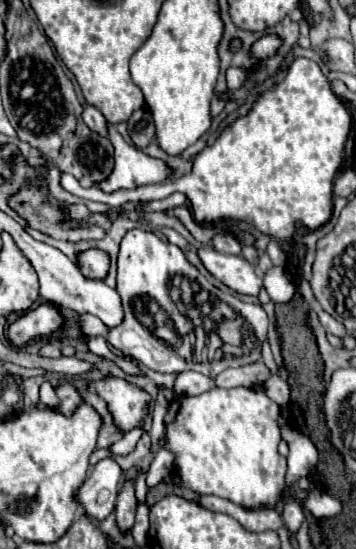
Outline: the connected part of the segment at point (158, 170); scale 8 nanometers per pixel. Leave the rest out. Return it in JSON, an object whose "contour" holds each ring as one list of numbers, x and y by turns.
{"contour":[[108,124,108,130,110,142,114,146,114,170,108,178,96,182,96,188,110,194,116,190,132,190,144,184,160,184,174,174,174,168,170,168,164,160,152,158,130,146,116,132,116,126]]}

